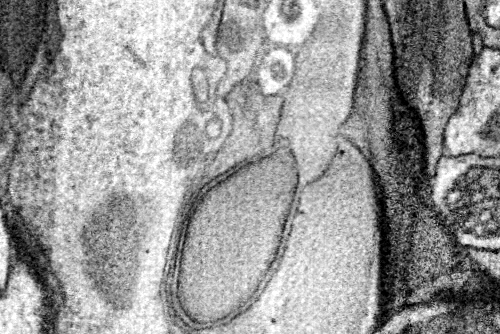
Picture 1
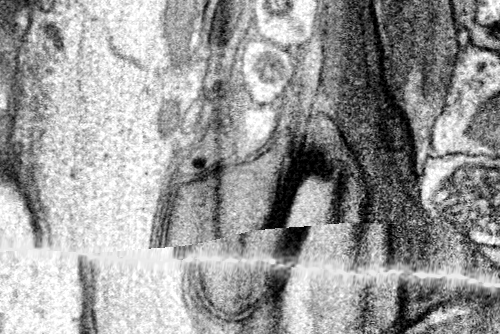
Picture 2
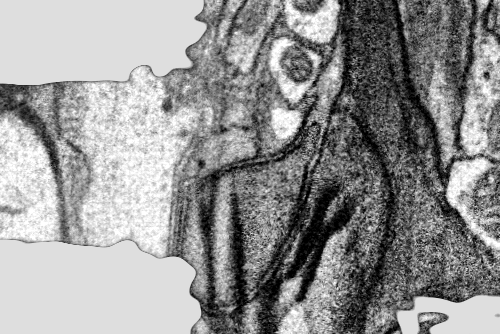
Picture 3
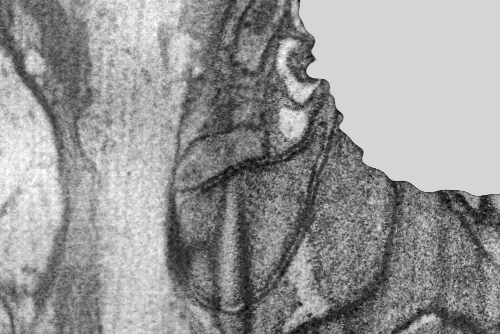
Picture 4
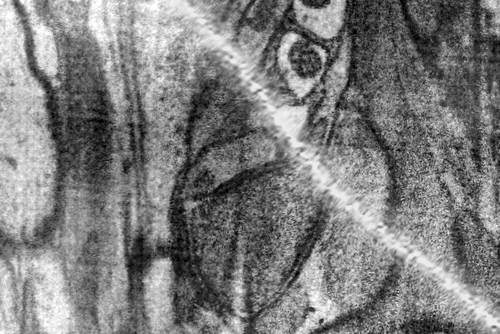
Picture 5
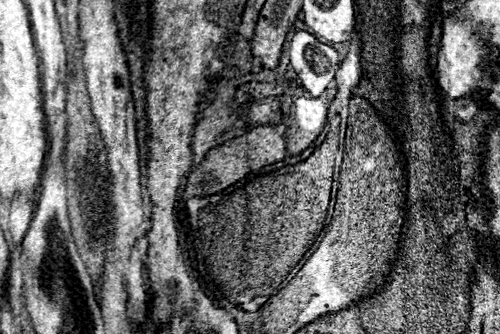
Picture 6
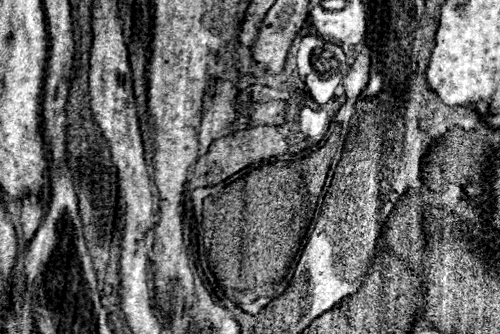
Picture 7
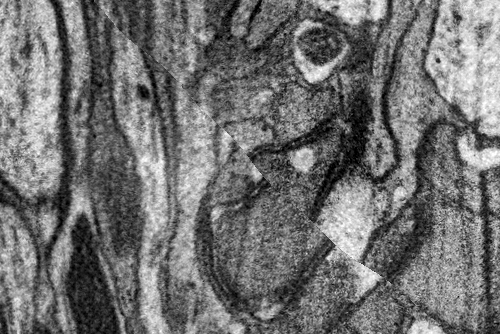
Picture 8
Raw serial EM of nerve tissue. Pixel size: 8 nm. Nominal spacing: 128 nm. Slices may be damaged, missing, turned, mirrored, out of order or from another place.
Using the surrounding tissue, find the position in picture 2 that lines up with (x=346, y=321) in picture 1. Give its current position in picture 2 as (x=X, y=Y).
(x=364, y=321)

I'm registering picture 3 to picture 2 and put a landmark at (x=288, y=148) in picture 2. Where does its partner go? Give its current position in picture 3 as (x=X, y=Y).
(x=306, y=148)

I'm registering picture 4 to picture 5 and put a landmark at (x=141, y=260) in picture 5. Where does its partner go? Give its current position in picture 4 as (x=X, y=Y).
(x=136, y=255)

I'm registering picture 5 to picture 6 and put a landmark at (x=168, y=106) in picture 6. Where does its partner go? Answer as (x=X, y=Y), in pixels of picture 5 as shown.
(x=172, y=104)

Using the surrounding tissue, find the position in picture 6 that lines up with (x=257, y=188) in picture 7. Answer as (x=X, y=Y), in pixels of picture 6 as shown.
(x=266, y=200)

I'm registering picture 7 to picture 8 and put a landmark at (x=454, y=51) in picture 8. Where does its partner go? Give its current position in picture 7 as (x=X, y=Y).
(x=461, y=59)

